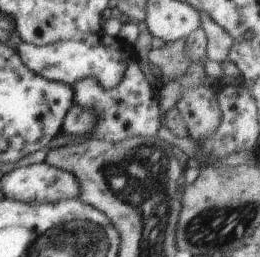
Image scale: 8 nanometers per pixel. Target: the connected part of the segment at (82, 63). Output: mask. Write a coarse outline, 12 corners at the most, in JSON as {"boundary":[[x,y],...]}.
{"boundary":[[100,32],[17,52],[33,72],[67,85],[120,86],[132,44]]}

